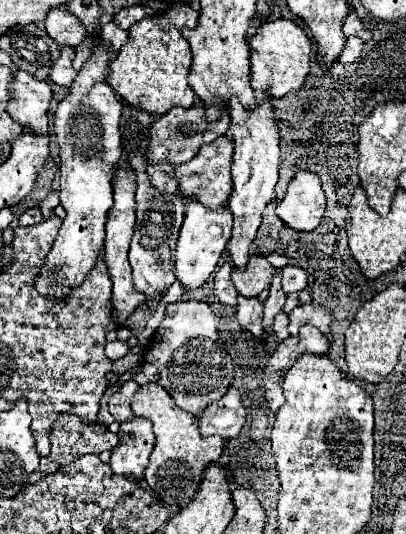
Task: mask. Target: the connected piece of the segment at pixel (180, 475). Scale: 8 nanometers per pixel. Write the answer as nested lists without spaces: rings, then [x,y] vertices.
[[[142,385],[132,397],[132,413],[136,417],[150,419],[156,435],[156,445],[144,471],[144,481],[158,493],[166,507],[186,507],[200,487],[204,469],[210,463],[216,463],[222,455],[222,439],[216,435],[202,437],[196,417],[174,405],[172,397],[168,397],[168,393],[160,389],[160,385]]]

